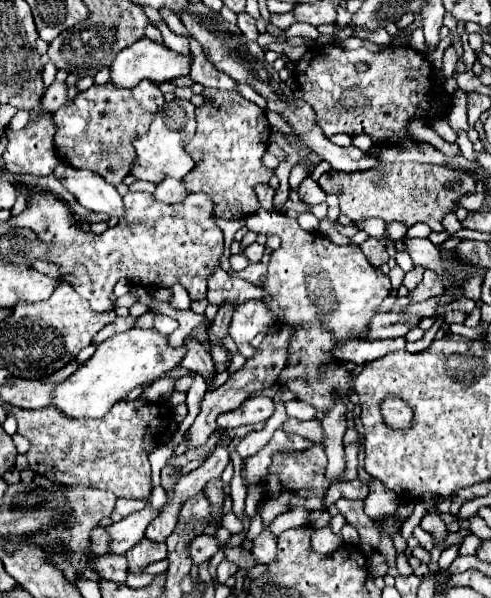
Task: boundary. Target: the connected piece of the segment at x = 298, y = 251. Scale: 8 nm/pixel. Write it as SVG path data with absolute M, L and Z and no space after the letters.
M275 210L255 212L253 216L247 218L247 228L259 234L271 232L281 238L281 248L271 252L269 272L265 282L261 284L261 288L265 290L265 296L261 298L261 302L265 302L265 306L273 312L277 324L301 324L301 328L325 328L327 332L331 332L335 344L367 338L371 318L377 314L377 308L381 306L381 302L391 294L391 282L379 268L367 262L359 246L331 244L321 234L305 232L297 224L297 220L289 218L287 214L279 214Z

